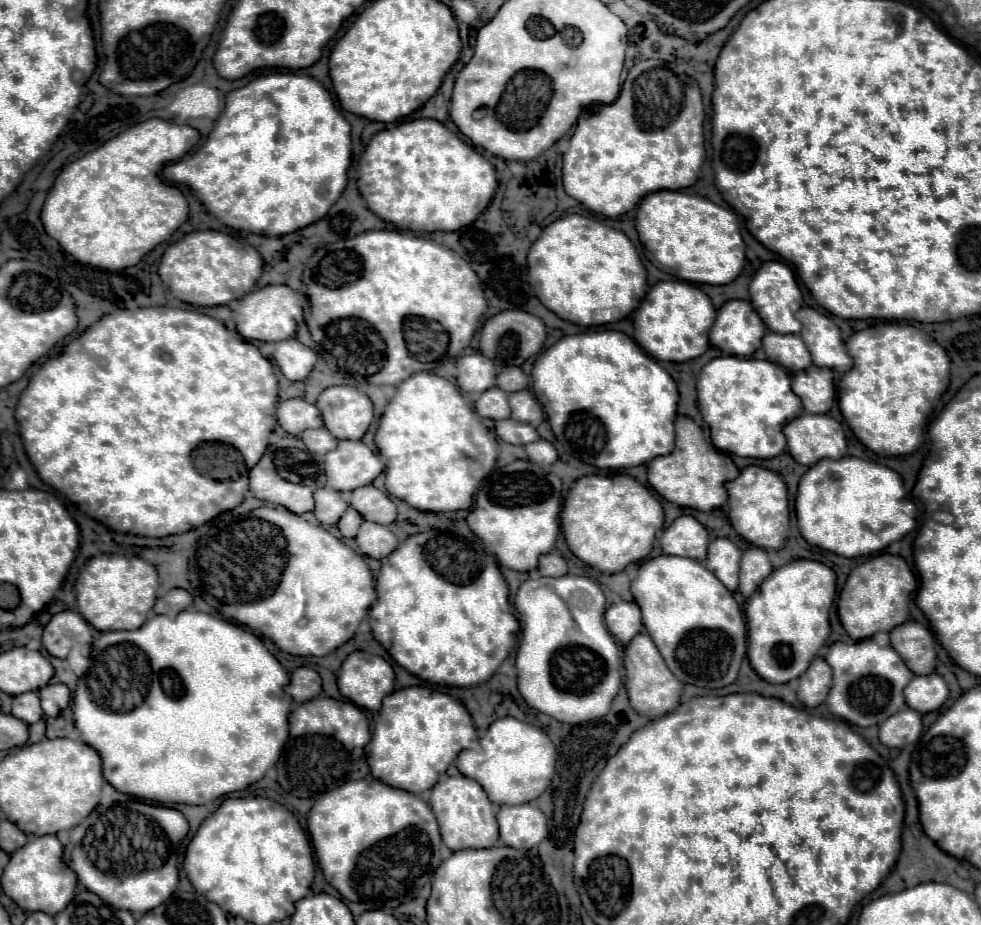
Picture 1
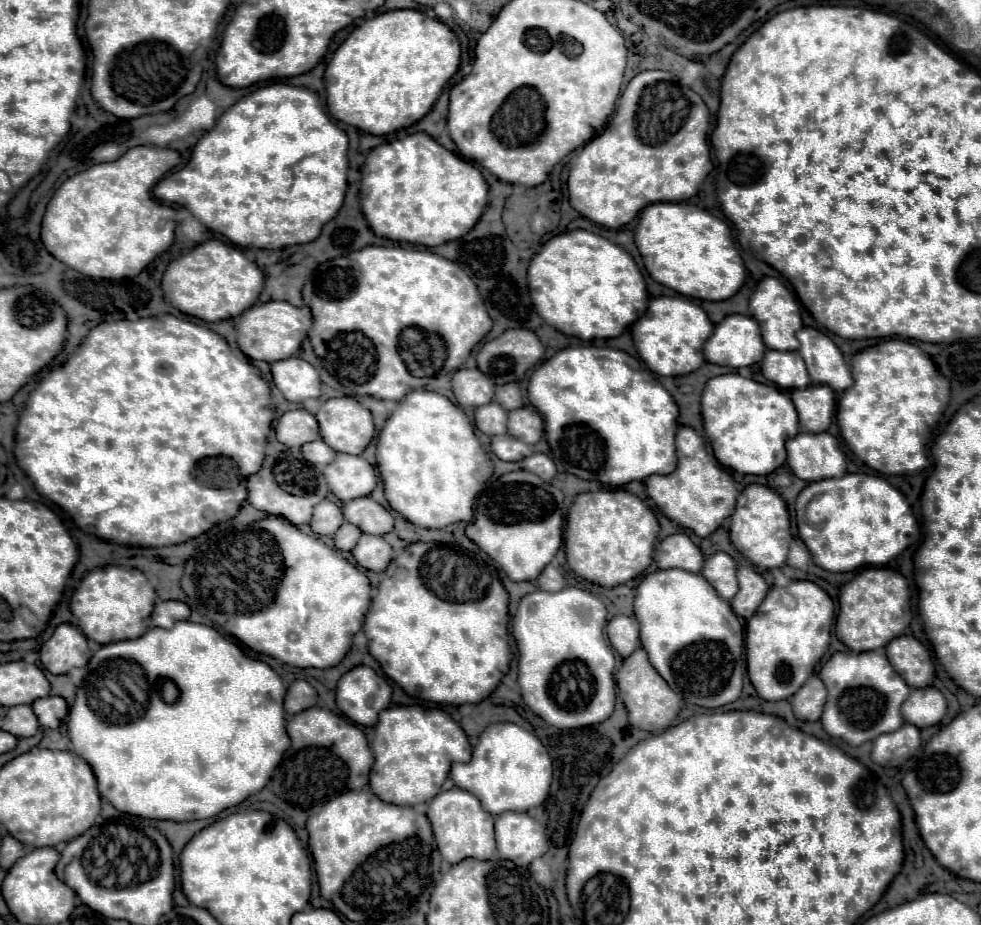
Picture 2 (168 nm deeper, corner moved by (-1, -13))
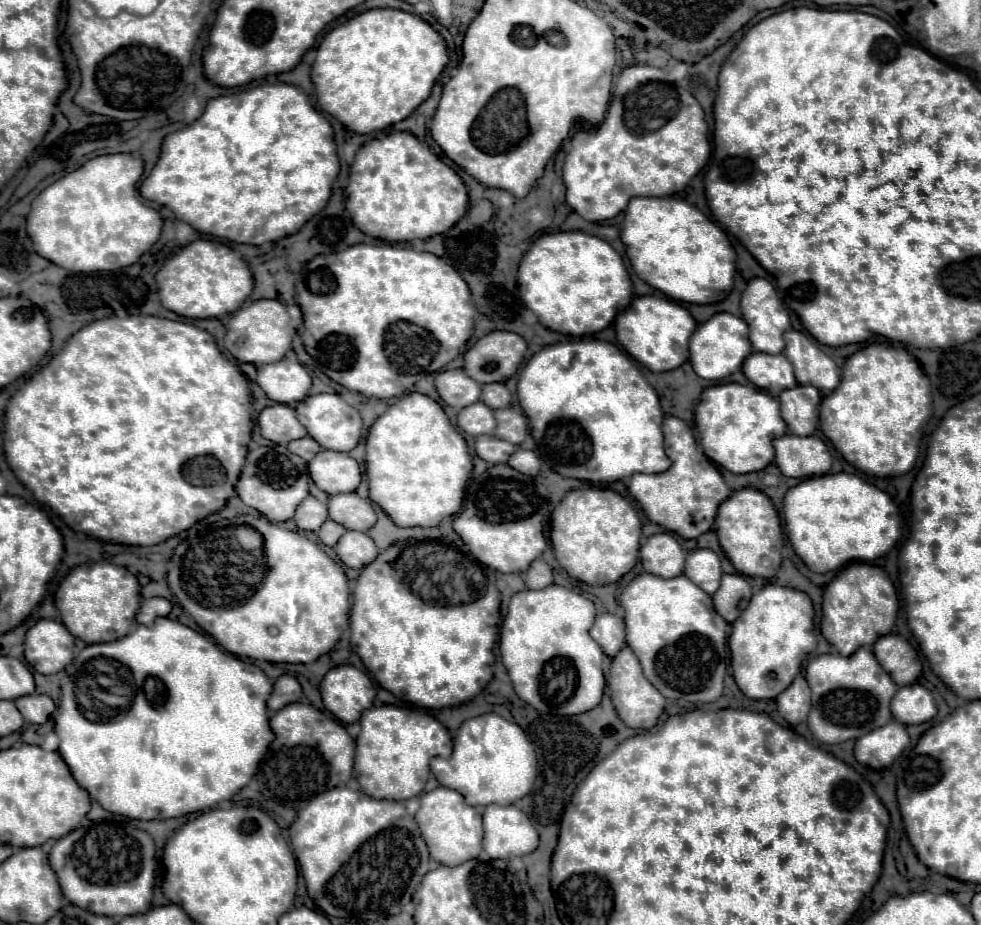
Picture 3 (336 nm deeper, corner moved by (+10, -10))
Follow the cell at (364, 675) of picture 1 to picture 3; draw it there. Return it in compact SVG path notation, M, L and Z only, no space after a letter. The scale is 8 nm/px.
M352 665L330 669L320 683L320 693L324 707L344 723L358 721L362 711L372 707L376 697L368 675Z

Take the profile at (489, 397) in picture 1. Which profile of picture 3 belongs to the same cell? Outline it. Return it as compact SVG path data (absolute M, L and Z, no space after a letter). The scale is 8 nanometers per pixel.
M476 401L468 407L464 407L458 413L458 427L470 435L492 435L496 429L496 419L494 419L494 411L490 407L486 407L482 401Z

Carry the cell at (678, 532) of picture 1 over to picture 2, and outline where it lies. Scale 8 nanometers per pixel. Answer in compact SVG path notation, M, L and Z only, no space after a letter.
M673 534L663 538L653 554L653 560L661 570L681 568L689 572L701 572L703 554L685 534Z

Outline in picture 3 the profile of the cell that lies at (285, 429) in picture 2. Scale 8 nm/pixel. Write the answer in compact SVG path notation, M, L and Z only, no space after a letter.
M290 405L266 407L258 417L258 425L260 425L262 437L282 445L288 445L290 441L302 439L308 435L302 423L298 421L296 411Z

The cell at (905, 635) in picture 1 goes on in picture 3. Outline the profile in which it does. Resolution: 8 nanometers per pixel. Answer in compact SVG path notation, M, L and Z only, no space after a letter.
M896 633L884 635L882 639L878 639L878 643L874 643L874 655L896 685L902 687L918 681L922 663L914 647L904 637Z

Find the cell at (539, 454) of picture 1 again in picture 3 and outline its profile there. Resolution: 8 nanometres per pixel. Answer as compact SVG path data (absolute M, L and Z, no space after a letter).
M518 449L510 457L508 465L514 467L516 471L522 471L524 475L530 475L530 477L538 475L538 471L540 471L540 459L538 459L538 455L534 451L526 451L526 449Z

